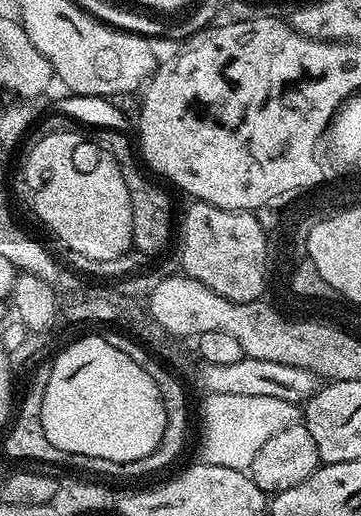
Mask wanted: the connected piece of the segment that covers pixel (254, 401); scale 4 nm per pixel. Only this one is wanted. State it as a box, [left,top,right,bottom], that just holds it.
[199,393,301,471]

